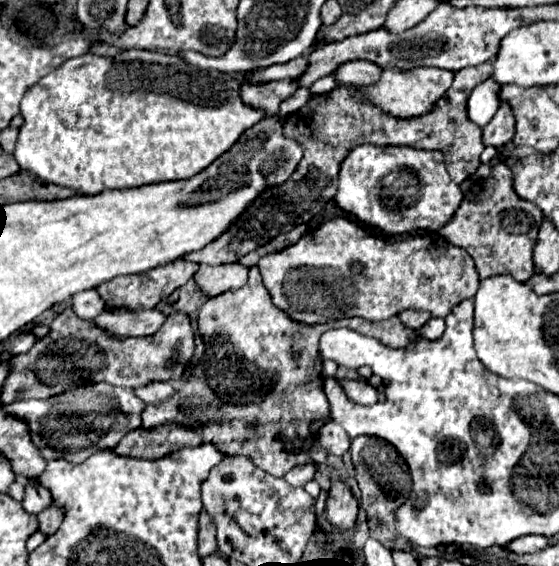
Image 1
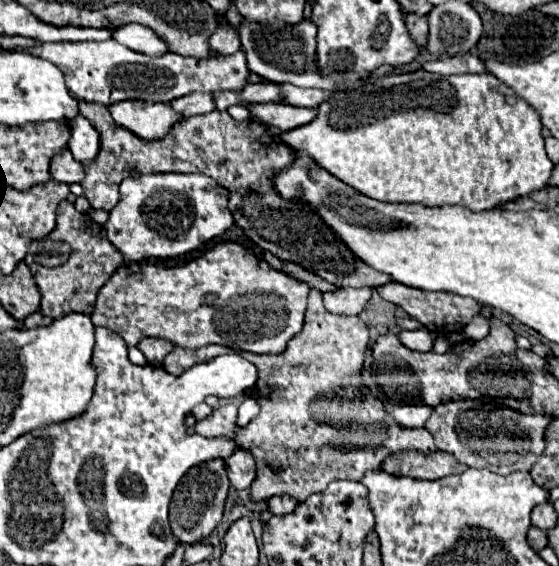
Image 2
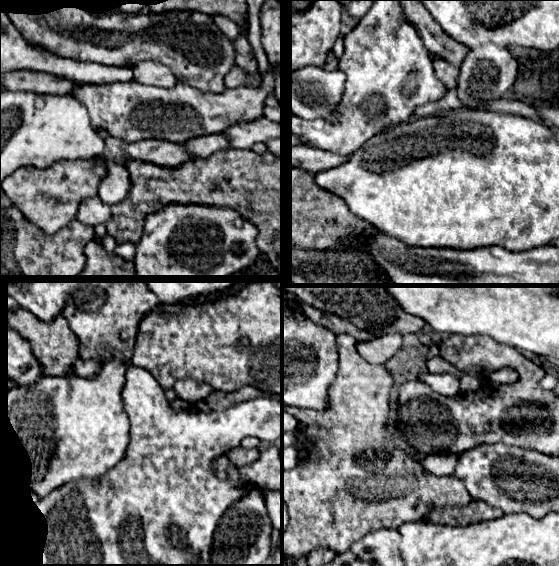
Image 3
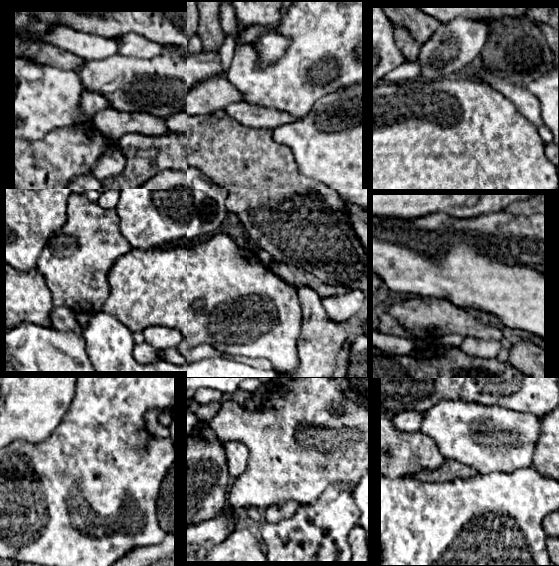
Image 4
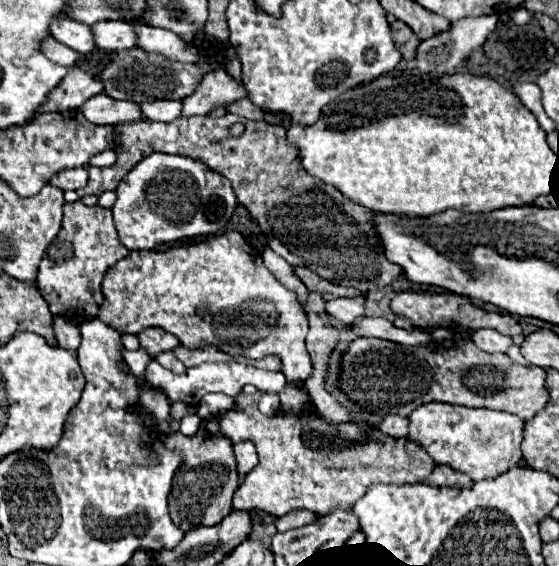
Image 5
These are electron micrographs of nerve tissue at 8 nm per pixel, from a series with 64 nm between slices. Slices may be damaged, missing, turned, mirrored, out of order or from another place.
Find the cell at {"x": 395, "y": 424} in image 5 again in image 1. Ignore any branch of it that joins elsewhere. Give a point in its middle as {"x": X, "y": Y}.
{"x": 156, "y": 391}

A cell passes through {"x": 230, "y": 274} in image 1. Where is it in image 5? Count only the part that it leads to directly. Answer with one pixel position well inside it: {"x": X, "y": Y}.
{"x": 345, "y": 310}

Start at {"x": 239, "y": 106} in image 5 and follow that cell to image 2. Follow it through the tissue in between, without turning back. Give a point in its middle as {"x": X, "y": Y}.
{"x": 282, "y": 115}

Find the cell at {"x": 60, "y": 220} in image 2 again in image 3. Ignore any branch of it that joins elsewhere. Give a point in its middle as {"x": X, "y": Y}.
{"x": 105, "y": 313}

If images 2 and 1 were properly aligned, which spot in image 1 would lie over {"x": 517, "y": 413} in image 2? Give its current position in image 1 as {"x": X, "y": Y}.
{"x": 57, "y": 399}

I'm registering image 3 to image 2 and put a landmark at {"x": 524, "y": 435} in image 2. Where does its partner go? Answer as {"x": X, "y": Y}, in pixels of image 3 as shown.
{"x": 558, "y": 477}

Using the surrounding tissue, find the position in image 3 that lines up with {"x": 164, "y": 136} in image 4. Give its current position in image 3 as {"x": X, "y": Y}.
{"x": 173, "y": 163}

